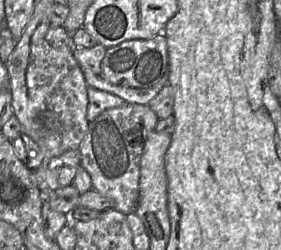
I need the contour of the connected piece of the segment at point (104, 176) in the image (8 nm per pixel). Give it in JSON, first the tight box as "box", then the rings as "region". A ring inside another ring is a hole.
{"box":[79,102,159,215],"region":[[[127,102],[120,107],[103,111],[89,122],[88,131],[79,147],[81,165],[88,171],[92,189],[99,192],[115,209],[124,215],[135,212],[139,199],[140,161],[150,132],[159,121],[148,106]]]}

